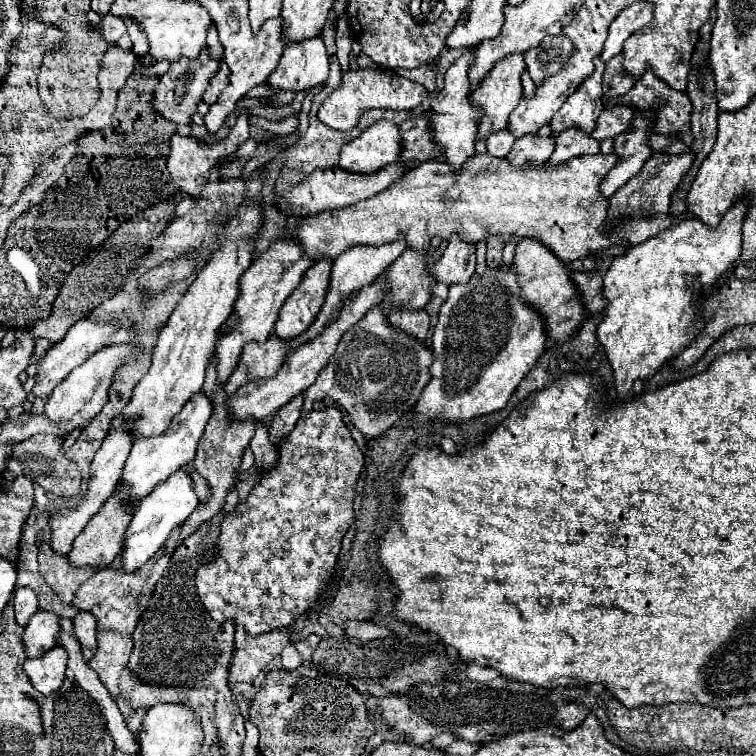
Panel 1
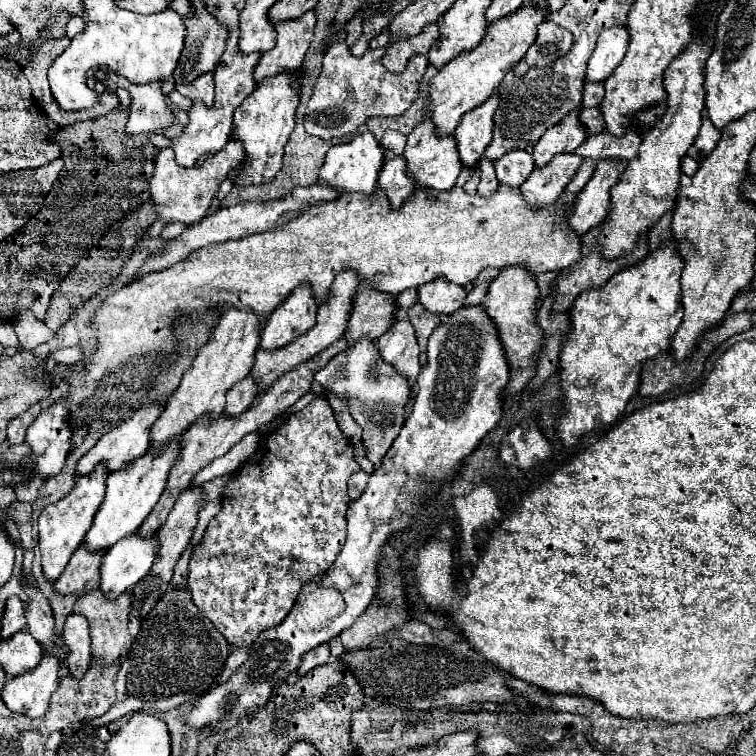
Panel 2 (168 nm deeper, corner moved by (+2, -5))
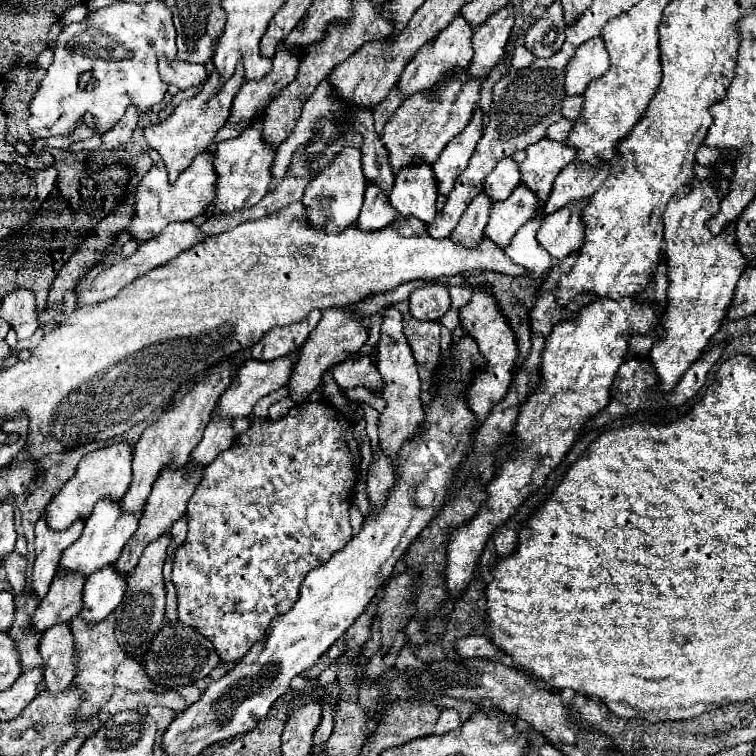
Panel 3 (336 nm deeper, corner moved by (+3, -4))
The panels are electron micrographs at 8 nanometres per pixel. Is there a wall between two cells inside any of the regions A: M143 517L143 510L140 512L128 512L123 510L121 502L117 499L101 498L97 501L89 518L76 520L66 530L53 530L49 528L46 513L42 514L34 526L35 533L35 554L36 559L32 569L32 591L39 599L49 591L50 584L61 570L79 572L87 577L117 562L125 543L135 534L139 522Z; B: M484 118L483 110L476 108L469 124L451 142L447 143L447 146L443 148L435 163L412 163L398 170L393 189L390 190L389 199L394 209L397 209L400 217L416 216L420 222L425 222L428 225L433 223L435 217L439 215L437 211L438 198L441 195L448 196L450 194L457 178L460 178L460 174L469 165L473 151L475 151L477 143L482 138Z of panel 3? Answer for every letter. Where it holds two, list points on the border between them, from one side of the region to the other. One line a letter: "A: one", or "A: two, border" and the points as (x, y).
A: two, border (85, 521), (78, 538), (60, 556), (58, 566), (61, 569)
B: two, border (432, 164), (437, 182), (437, 190), (440, 195)

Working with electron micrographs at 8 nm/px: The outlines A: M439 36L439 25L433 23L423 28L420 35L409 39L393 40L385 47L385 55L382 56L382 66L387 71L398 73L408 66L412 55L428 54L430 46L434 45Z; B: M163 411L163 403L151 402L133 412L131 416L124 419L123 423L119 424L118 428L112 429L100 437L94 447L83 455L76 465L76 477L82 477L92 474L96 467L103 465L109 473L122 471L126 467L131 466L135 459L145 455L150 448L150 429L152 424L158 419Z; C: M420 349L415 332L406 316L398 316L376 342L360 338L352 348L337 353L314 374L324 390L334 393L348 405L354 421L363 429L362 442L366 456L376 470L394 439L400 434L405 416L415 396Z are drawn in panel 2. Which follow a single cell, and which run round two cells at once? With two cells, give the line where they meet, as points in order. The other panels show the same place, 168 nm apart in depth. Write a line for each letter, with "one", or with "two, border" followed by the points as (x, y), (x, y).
A: one
B: one
C: two, border (376, 342), (379, 355), (406, 380), (409, 393), (412, 396)

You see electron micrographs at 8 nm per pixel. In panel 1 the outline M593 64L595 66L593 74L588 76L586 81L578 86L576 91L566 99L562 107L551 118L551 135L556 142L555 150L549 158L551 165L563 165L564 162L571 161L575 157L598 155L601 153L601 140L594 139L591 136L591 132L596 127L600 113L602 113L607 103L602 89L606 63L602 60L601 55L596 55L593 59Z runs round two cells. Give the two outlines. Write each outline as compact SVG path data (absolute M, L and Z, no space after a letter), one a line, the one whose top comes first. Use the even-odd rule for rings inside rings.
M601 55L593 59L593 74L580 84L576 91L563 103L562 107L551 118L551 135L557 137L565 129L579 128L591 134L597 120L607 103L603 95L602 80L606 63Z
M565 129L554 138L555 150L549 158L551 165L563 165L575 157L600 154L601 140L594 139L591 134L585 133L582 129Z

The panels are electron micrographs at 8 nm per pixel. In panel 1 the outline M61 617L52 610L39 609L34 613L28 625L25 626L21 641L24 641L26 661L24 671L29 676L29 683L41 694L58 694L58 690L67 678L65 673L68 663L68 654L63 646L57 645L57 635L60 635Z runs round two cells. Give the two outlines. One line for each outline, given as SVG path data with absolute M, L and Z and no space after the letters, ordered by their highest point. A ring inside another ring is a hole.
M39 609L34 613L21 638L27 657L40 657L57 646L57 635L61 631L60 619L52 610Z
M57 645L40 657L26 657L23 667L36 690L44 695L56 695L67 678L67 663L66 649Z

